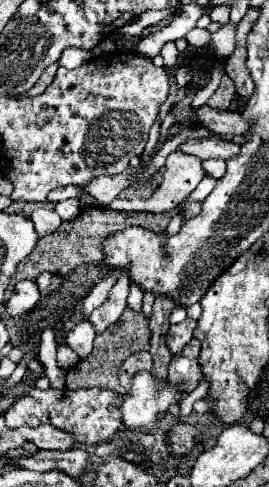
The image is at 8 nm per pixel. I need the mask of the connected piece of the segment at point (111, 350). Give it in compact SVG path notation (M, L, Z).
M126 308L122 318L116 324L108 326L106 332L96 336L92 352L82 362L78 362L74 368L70 368L70 372L66 374L66 386L70 390L98 386L98 388L110 388L110 390L118 392L120 390L118 370L120 370L122 362L138 350L148 350L150 348L150 338L152 338L152 330L148 326L148 316L144 312L134 312L134 310Z

